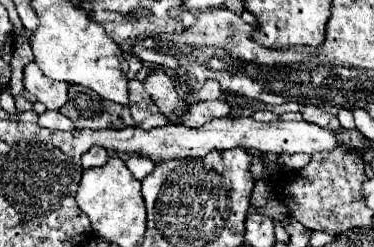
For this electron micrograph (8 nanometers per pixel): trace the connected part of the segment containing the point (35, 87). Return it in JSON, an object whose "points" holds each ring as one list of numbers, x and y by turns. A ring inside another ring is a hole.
{"points":[[35,62,27,64,23,74,25,74,25,78,23,78,25,90,27,90,31,96,35,96,39,102,43,102,43,104,47,106,47,110,59,110,59,108,65,104,69,84,49,80,49,78,37,68]]}

